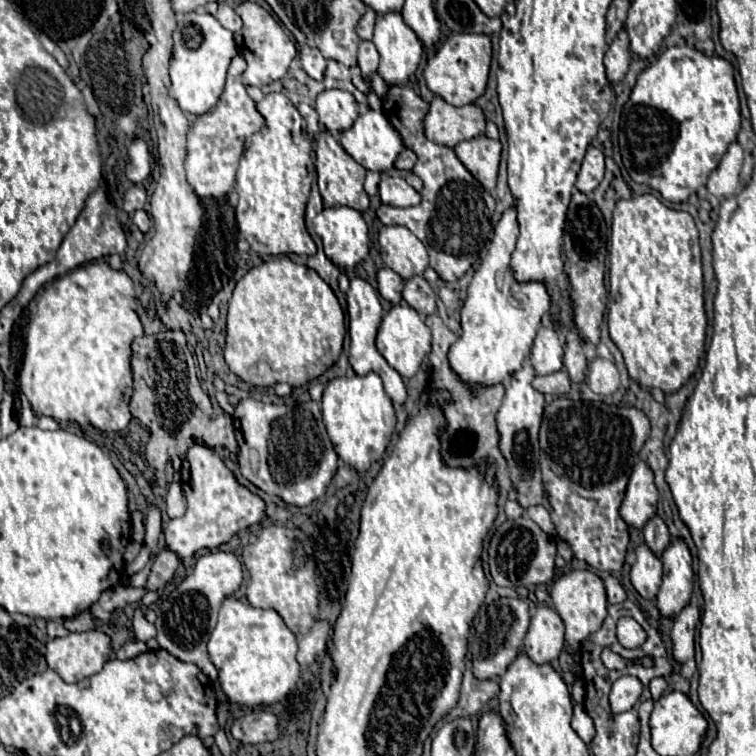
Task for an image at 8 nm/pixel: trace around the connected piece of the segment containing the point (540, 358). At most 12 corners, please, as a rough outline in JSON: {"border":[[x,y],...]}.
{"border":[[540,327],[530,361],[538,375],[562,369],[556,331]]}

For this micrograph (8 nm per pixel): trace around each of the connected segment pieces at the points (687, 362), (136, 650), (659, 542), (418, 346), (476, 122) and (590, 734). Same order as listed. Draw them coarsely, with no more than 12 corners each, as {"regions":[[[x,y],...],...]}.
{"regions":[[[618,199],[610,337],[642,387],[680,389],[706,339],[690,213]],[[128,641],[116,655],[118,659],[138,657],[148,651],[142,641]],[[660,515],[644,525],[644,541],[662,555],[670,533]],[[404,301],[382,317],[376,347],[402,377],[430,353],[430,329]],[[434,97],[424,119],[426,137],[454,147],[482,135],[478,105],[450,105]],[[574,703],[572,727],[590,745],[594,723],[580,703]]]}

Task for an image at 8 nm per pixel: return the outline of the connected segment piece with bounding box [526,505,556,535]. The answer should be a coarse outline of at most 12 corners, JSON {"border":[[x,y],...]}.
{"border":[[542,505],[528,507],[526,513],[548,535],[556,535],[554,525]]}

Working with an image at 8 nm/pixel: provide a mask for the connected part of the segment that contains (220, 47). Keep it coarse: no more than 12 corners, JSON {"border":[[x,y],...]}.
{"border":[[210,13],[178,15],[170,93],[182,111],[216,105],[238,51]]}

